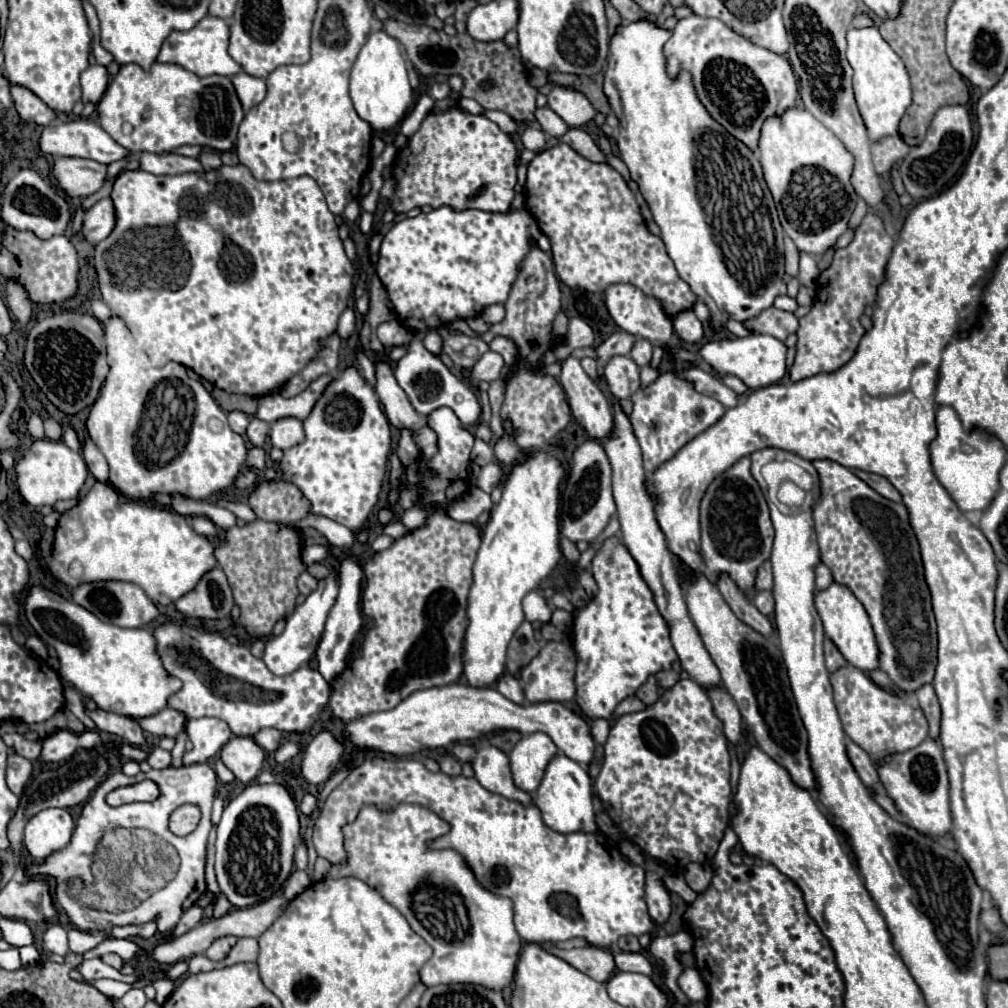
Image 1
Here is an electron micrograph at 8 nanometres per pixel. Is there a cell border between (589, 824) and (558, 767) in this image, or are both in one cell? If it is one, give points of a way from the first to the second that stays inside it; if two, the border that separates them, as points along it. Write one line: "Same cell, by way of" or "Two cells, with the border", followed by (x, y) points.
Same cell, by way of (580, 794), (563, 782)

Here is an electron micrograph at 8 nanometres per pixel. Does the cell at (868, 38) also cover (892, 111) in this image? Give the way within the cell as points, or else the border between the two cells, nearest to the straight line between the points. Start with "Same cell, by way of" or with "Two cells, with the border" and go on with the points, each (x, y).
Same cell, by way of (876, 74)

